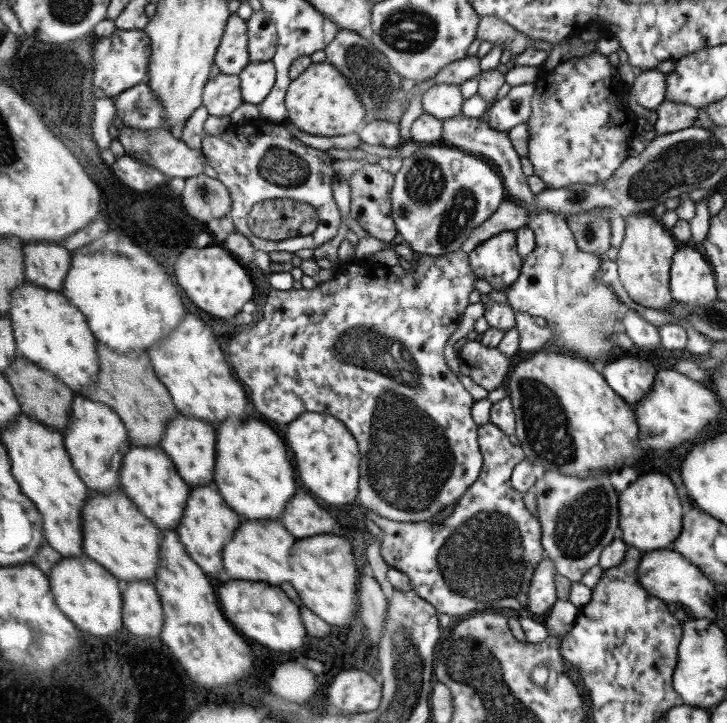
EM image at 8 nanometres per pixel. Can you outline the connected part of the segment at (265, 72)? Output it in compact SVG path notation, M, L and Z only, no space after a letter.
M273 61L250 62L240 74L244 102L261 104L267 99L277 80L277 68Z

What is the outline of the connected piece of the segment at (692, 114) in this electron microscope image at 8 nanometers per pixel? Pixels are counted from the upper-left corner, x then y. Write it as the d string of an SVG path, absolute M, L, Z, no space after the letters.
M663 100L655 109L657 119L652 124L655 135L671 134L696 124L698 109L673 100Z

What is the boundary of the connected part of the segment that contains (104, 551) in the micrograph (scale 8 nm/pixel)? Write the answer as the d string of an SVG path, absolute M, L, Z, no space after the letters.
M124 491L113 492L115 496L95 496L89 500L89 516L83 516L85 526L84 552L112 572L122 583L153 582L161 564L161 544L164 540L160 529L137 507Z

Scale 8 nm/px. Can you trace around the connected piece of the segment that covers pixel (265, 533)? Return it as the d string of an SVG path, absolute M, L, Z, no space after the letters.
M247 520L245 524L241 524L241 532L237 532L237 540L229 542L229 548L225 548L225 566L229 568L229 576L235 576L237 580L281 586L290 579L291 550L295 544L297 538L281 522Z

